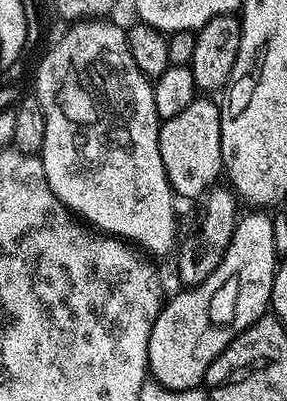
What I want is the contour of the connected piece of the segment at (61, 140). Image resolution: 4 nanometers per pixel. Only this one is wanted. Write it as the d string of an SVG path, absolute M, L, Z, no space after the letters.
M92 17L72 22L68 26L71 28L44 53L43 60L40 61L39 68L35 71L33 95L39 100L41 109L45 113L45 145L41 152L43 168L45 169L45 177L49 181L49 189L53 189L53 193L66 205L67 210L82 219L84 223L102 234L113 235L116 239L138 245L144 252L150 253L152 256L163 255L171 246L172 250L177 243L177 238L175 239L176 200L173 198L173 192L165 173L165 165L161 161L161 153L159 152L159 124L161 120L155 104L155 89L152 80L143 75L137 61L133 61L133 53L129 53L126 30L122 26L119 28L117 24L110 23L111 21L107 17Z

